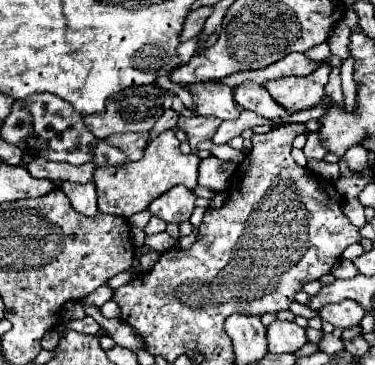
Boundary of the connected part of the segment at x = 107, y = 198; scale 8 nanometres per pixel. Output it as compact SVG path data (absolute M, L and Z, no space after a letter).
M172 130L162 132L158 138L154 138L142 160L126 164L126 168L96 168L94 170L94 184L98 192L98 210L112 216L130 218L136 212L142 212L148 208L152 200L162 196L172 186L184 184L186 188L196 188L198 178L198 164L200 158L196 154L182 154L180 152L180 140L174 136Z

